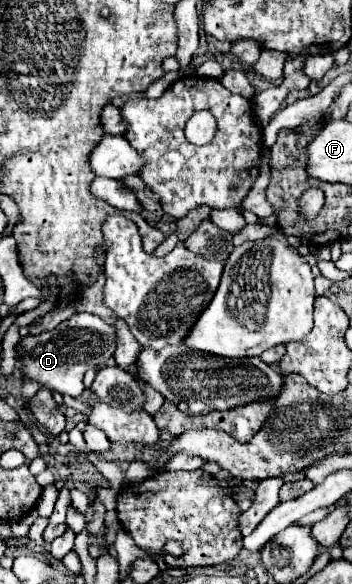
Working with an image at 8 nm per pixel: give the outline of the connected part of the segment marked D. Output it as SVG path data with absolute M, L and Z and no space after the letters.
M74 313L70 319L62 321L54 331L44 331L40 335L26 335L16 345L16 361L22 379L36 381L62 395L80 397L84 391L84 373L108 361L116 349L114 327L104 323L100 317L90 313Z

